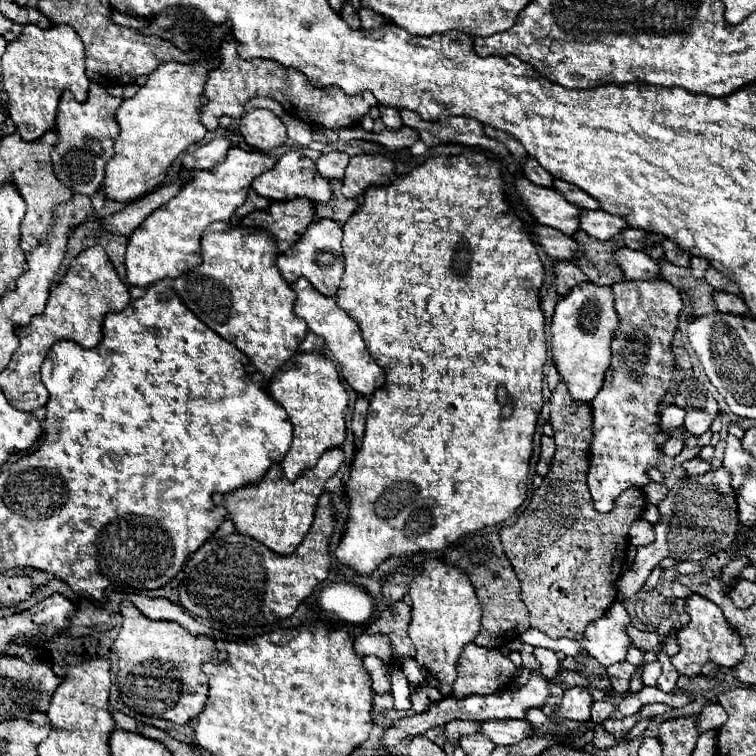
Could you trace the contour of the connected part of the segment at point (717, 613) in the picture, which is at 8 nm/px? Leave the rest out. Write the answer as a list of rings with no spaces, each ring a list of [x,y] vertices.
[[[691,594],[685,598],[685,612],[689,614],[689,624],[687,624],[687,628],[681,628],[677,632],[677,642],[679,642],[681,650],[671,660],[679,674],[695,676],[701,672],[705,662],[715,662],[719,666],[733,668],[743,660],[745,648],[743,648],[735,628],[729,628],[727,620],[723,618],[723,612],[717,604],[713,604],[711,600],[707,600],[699,594]]]

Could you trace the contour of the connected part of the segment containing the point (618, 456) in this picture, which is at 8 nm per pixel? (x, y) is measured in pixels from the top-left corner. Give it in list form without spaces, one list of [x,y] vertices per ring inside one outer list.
[[[665,278],[651,280],[621,280],[611,286],[615,292],[615,310],[619,314],[621,326],[613,338],[611,366],[605,372],[605,382],[599,394],[593,398],[593,444],[587,484],[593,496],[593,506],[599,512],[609,512],[615,498],[631,486],[645,486],[649,480],[647,470],[659,466],[659,446],[669,438],[657,428],[659,422],[659,402],[665,398],[673,380],[675,358],[671,354],[671,340],[677,330],[677,318],[683,308],[679,292]]]

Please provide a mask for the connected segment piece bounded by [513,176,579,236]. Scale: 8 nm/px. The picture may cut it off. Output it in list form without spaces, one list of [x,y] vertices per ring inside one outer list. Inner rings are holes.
[[[515,176],[513,192],[535,216],[535,220],[539,220],[539,224],[557,228],[567,236],[579,230],[579,208],[575,204],[569,204],[555,188],[541,188],[529,182],[525,176]]]

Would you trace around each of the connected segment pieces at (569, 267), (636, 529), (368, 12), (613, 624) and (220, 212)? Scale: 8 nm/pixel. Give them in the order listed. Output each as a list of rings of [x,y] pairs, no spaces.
[[[555,260],[553,266],[553,280],[555,280],[555,288],[559,296],[565,296],[571,288],[587,282],[587,276],[573,264],[567,260]]]
[[[637,520],[629,530],[629,544],[633,546],[649,546],[655,540],[655,532],[647,520]]]
[[[361,8],[359,16],[361,16],[361,28],[379,28],[383,22],[387,22],[385,16],[377,14],[371,8]]]
[[[613,604],[599,620],[593,620],[585,628],[581,646],[605,668],[625,662],[625,656],[633,646],[627,634],[627,626],[631,624],[633,622],[627,610],[621,604]]]
[[[233,146],[225,162],[211,170],[193,170],[193,176],[183,184],[181,192],[173,196],[167,204],[157,208],[143,224],[129,236],[125,268],[127,282],[145,288],[163,278],[177,278],[199,266],[199,240],[203,230],[213,222],[231,224],[233,214],[243,206],[251,182],[267,172],[277,160],[259,150],[245,150]]]

